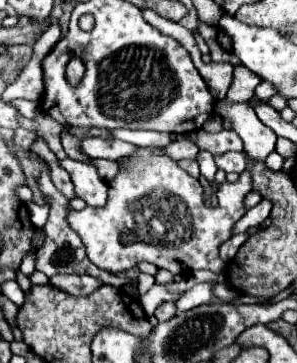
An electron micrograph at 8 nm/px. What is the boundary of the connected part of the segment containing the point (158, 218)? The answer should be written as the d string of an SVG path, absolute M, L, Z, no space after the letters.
M141 149L131 155L125 171L119 173L119 181L113 181L113 195L105 207L85 207L81 211L69 209L67 223L81 237L87 247L87 257L99 269L121 273L135 267L139 261L149 261L157 267L169 269L173 275L187 273L191 269L209 269L213 273L223 273L225 263L219 261L219 245L231 237L231 227L237 219L243 217L243 197L251 191L249 173L241 173L237 183L217 185L213 197L205 197L205 189L199 179L191 177L177 163L161 153L161 149Z

